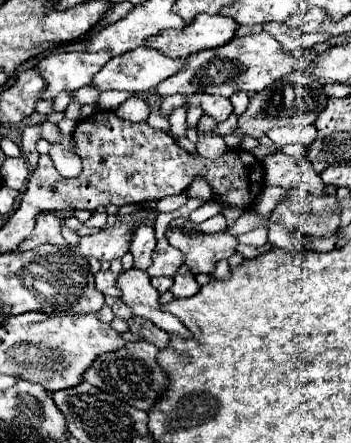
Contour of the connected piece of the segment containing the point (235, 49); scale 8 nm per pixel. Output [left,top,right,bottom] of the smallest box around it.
[157,31,301,97]

